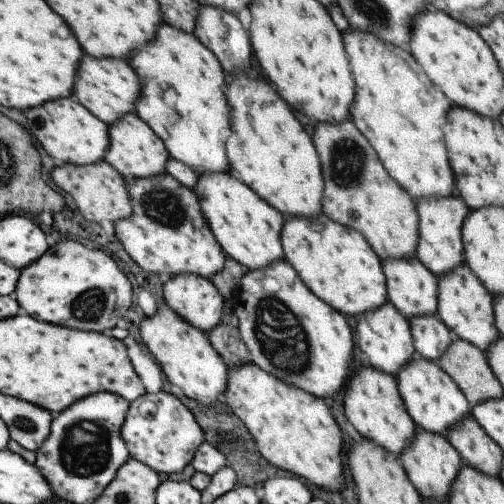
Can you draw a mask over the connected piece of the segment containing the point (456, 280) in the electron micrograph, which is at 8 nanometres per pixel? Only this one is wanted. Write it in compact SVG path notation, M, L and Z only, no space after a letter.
M464 262L437 277L437 287L436 315L452 334L456 334L457 337L471 342L486 352L490 344L494 343L500 334L495 325L494 296L485 287L485 284L482 284L482 281Z

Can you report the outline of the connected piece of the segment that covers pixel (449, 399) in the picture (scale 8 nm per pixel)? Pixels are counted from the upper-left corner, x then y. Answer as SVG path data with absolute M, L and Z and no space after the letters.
M415 355L397 372L397 385L408 414L417 427L447 436L447 432L463 418L471 415L472 405L460 387L440 365Z

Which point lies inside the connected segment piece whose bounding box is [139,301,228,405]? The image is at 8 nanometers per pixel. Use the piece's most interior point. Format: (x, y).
(184, 352)

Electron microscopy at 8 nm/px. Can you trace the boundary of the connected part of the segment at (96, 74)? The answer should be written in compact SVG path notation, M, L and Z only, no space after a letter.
M83 54L79 60L73 84L73 96L84 105L84 108L107 125L126 113L134 112L135 102L139 100L140 93L141 82L128 64L128 60L114 57L94 58L89 54Z

